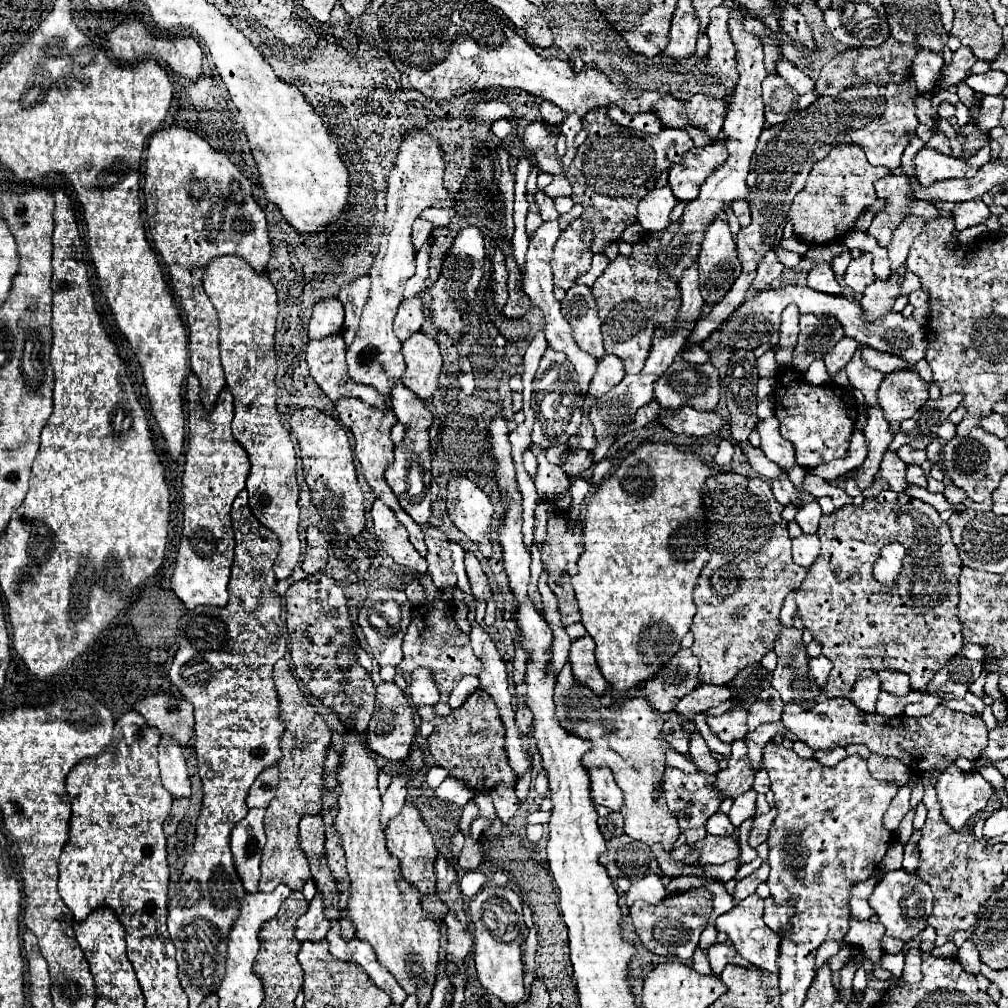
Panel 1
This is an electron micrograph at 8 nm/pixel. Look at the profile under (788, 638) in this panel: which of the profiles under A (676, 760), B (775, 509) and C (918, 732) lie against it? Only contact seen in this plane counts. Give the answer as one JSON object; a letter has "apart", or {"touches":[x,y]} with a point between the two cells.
{"A":"apart","B":{"touches":[776,638]},"C":{"touches":[801,704]}}

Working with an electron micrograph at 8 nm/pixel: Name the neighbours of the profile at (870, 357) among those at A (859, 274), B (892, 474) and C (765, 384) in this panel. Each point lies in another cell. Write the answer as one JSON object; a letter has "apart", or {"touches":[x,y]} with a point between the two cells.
{"A":"apart","B":"apart","C":"apart"}

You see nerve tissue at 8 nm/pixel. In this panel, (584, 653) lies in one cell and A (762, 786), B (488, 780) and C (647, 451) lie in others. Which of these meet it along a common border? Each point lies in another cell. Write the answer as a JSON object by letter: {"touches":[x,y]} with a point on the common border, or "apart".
{"A":"apart","B":"apart","C":{"touches":[596,661]}}

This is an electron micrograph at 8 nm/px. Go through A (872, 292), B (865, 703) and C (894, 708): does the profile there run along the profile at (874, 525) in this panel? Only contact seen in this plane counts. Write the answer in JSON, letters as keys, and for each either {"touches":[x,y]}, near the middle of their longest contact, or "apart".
{"A":"apart","B":{"touches":[852,688]},"C":{"touches":[918,689]}}

